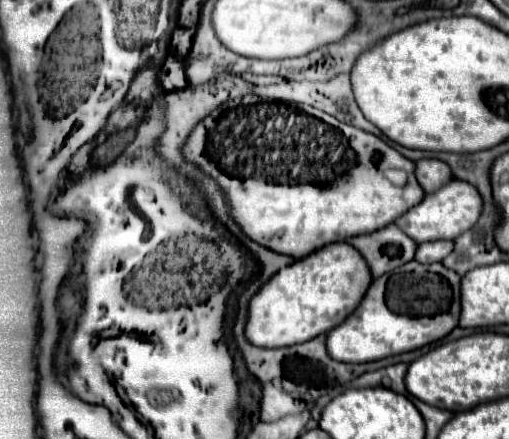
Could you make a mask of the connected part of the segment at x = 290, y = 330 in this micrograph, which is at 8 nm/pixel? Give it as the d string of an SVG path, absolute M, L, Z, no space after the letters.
M330 243L328 247L322 247L320 251L314 251L312 255L306 255L302 259L296 259L292 265L282 267L278 273L274 273L256 295L252 295L248 303L248 317L244 335L248 343L256 347L286 347L288 343L302 343L304 339L314 339L316 335L322 335L328 327L336 327L356 303L360 303L360 295L364 295L364 287L368 287L370 271L364 259L360 259L360 253L348 245L348 243Z

